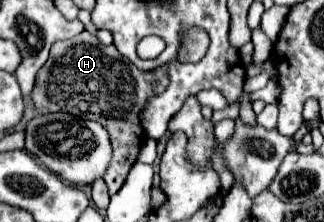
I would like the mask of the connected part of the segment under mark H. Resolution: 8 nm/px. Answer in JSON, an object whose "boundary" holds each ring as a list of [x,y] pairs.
{"boundary":[[[84,30],[76,38],[62,40],[52,46],[48,62],[36,74],[32,100],[36,108],[44,108],[46,112],[68,112],[78,118],[96,120],[108,128],[114,154],[104,182],[112,196],[122,188],[136,162],[140,144],[144,142],[144,132],[138,120],[140,108],[152,94],[164,92],[168,82],[166,66],[156,68],[154,72],[140,72],[134,64],[124,60],[114,46],[100,44],[94,34]]]}

